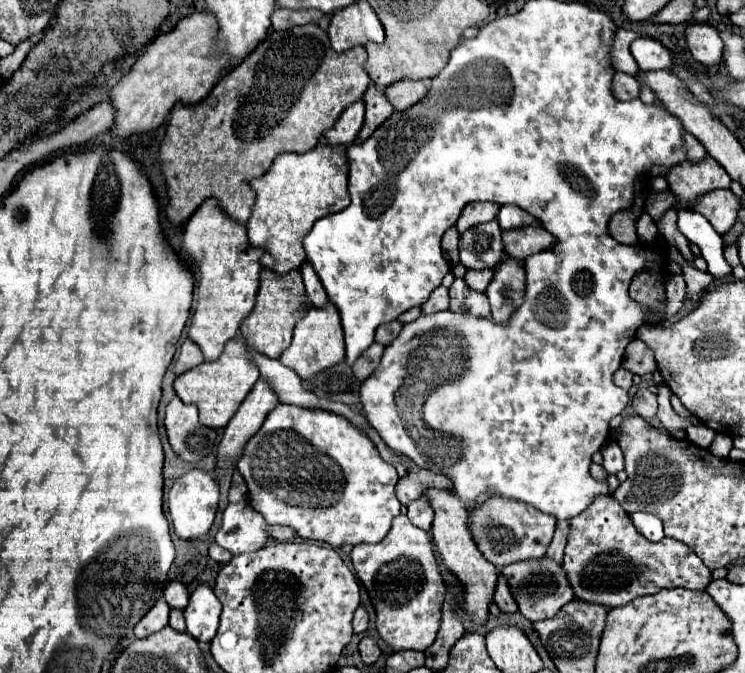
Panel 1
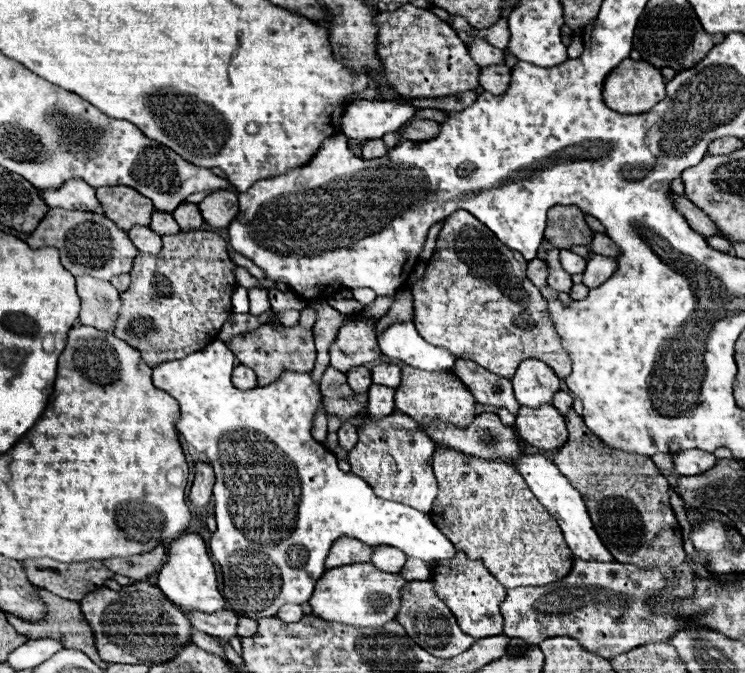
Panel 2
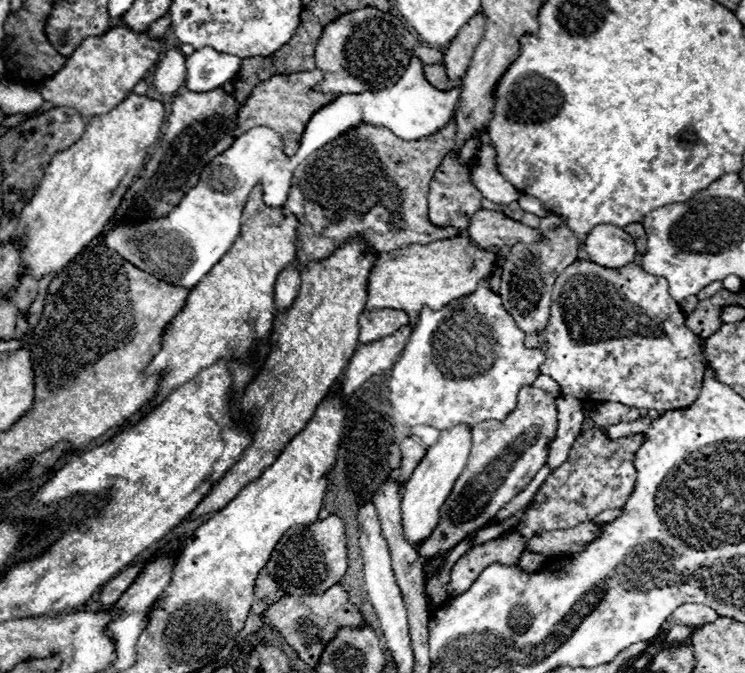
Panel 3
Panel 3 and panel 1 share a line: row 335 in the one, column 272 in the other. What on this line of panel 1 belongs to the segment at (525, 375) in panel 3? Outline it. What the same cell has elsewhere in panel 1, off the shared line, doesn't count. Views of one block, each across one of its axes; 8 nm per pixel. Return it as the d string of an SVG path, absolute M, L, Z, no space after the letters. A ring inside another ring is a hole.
M278 404L268 416L266 416L266 422L262 424L262 428L254 434L254 438L246 444L244 448L244 456L240 458L238 466L240 468L240 474L244 476L246 484L248 484L248 492L250 492L250 504L260 512L264 514L266 522L268 524L286 524L290 528L294 528L300 538L306 538L306 540L318 540L318 542L328 542L330 546L354 546L358 542L380 542L388 530L390 530L390 522L392 518L396 518L400 514L400 508L402 504L398 502L396 498L396 482L398 482L398 474L396 474L396 468L392 464L388 464L386 460L382 460L382 456L378 454L376 446L372 444L372 440L362 434L356 426L352 426L346 418L342 416L336 416L336 414L330 414L326 410L304 410L304 408L298 408L298 406L292 406L292 404Z

